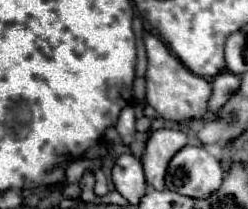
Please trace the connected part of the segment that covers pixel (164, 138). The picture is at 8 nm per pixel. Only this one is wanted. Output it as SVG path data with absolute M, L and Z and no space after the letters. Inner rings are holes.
M161 128L161 130L151 132L141 160L143 160L147 182L155 190L163 190L163 176L165 176L167 164L175 156L177 150L187 146L187 142L189 140L183 130Z

